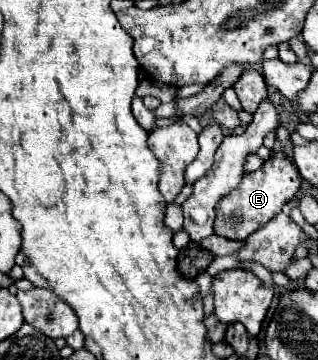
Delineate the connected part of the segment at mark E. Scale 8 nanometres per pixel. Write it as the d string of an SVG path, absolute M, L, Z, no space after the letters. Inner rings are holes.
M282 152L272 154L272 158L264 162L262 170L244 174L240 186L234 188L228 194L228 198L218 202L214 234L230 238L230 240L248 238L260 226L268 224L268 220L272 220L274 214L282 210L284 202L288 202L296 196L296 192L300 188L300 182L302 182L302 178L298 174L298 168L290 160L286 160L286 156Z

